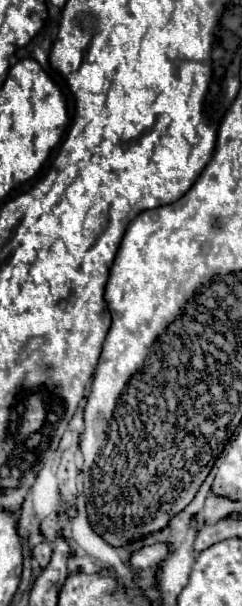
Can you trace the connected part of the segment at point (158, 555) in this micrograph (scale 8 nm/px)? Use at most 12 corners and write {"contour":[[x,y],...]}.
{"contour":[[168,545],[144,547],[134,553],[134,569],[152,569],[168,557]]}

